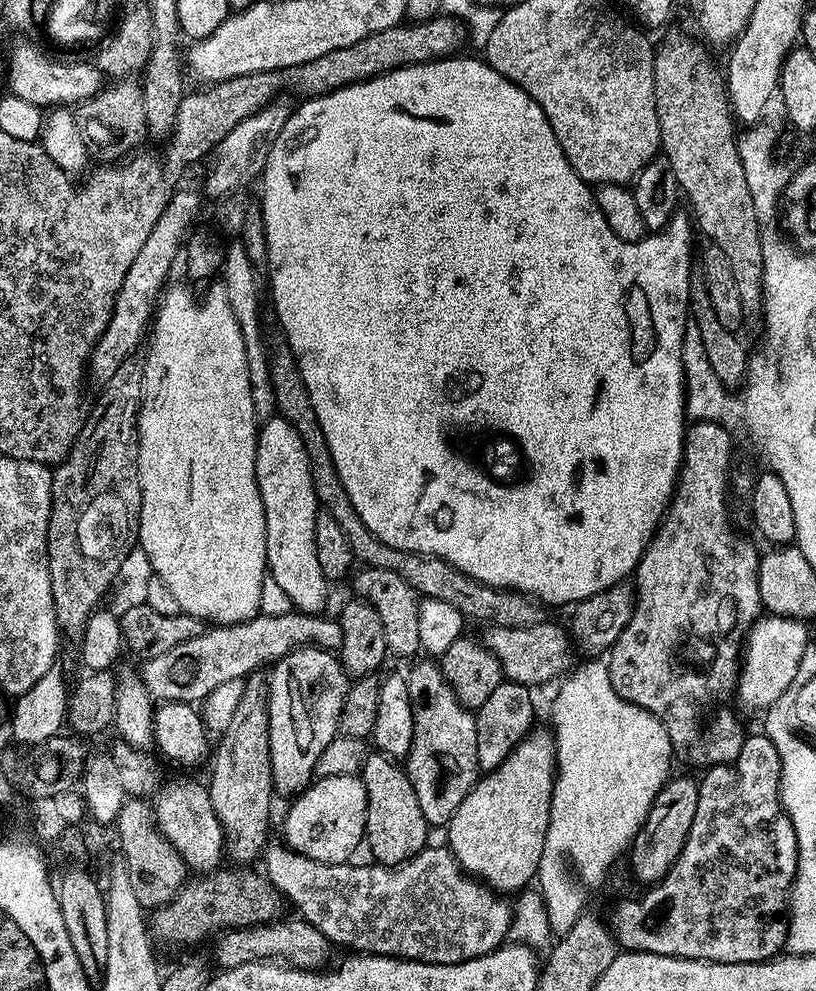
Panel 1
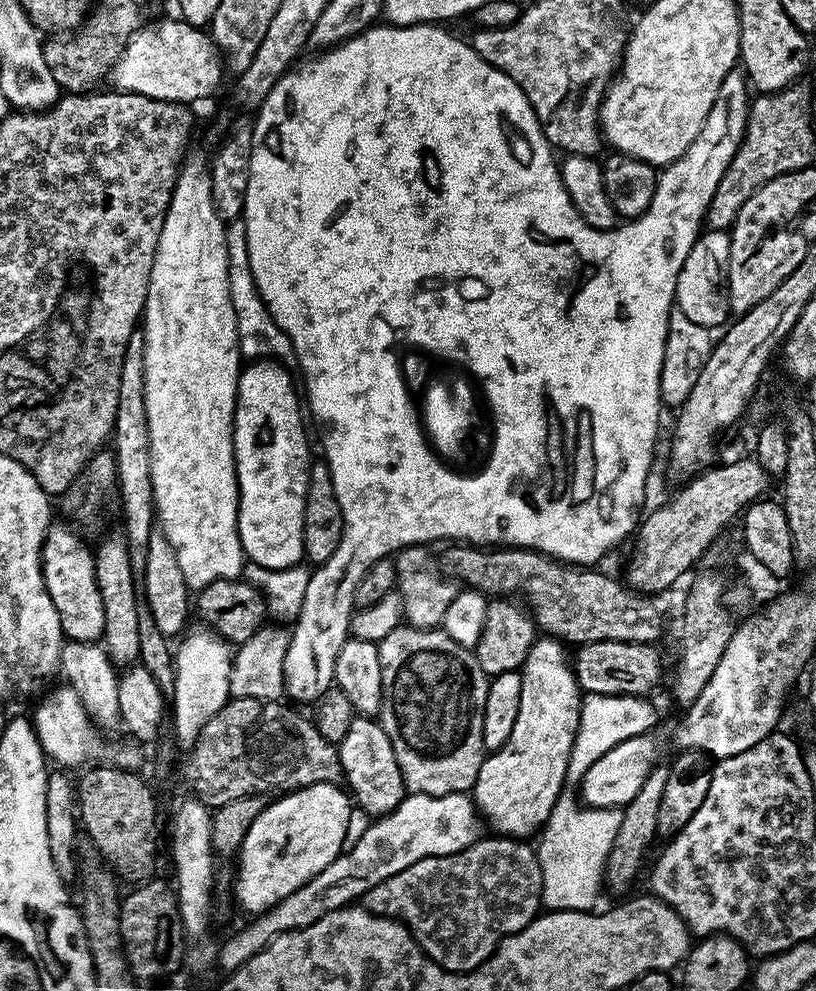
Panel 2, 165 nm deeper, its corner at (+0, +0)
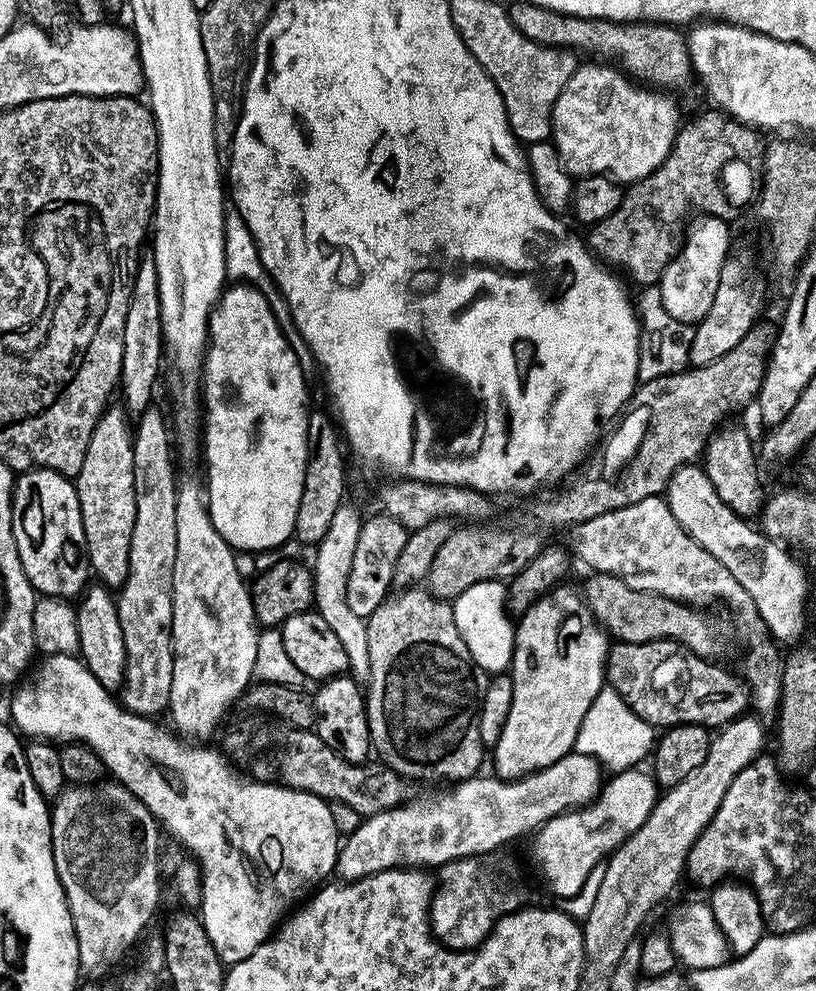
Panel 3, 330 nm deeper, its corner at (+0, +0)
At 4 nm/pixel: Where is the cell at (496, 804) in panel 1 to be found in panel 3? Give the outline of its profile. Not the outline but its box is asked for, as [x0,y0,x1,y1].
[490,586,610,780]

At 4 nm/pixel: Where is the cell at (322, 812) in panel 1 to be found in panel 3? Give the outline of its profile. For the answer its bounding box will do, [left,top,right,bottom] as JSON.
[8,655,342,966]

